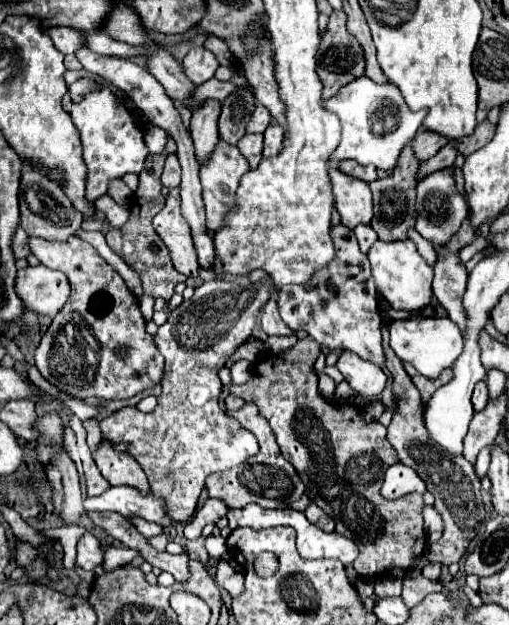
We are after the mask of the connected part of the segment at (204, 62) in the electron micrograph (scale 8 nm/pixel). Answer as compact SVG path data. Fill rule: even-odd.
M203 47L199 49L191 49L185 59L183 59L183 69L185 69L185 75L189 77L189 81L201 85L205 83L207 79L211 79L217 71L219 63L215 59L215 55Z

